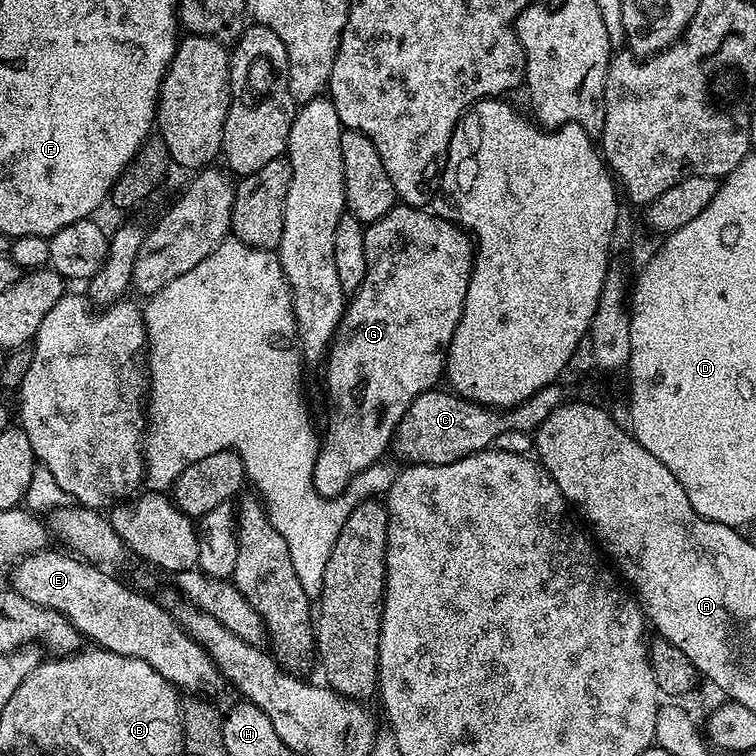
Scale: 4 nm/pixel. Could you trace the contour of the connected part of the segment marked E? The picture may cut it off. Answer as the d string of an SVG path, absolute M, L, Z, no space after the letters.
M64 550L52 551L35 552L24 557L20 563L11 565L11 591L22 594L22 598L26 598L38 606L58 610L80 631L81 637L88 639L89 636L95 647L105 648L106 651L114 654L142 658L146 662L150 662L150 666L154 666L154 670L158 670L158 674L162 674L179 689L210 690L217 686L219 680L222 680L222 674L216 661L209 655L208 649L202 647L173 619L171 611L165 605L163 608L158 601L151 600L150 597L143 596L142 593L135 592L132 588L127 588L122 581L115 580L108 573L111 571L105 570L103 567L89 564Z

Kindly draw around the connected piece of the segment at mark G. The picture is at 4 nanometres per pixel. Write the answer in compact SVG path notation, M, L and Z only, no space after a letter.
M403 202L397 203L396 207L391 208L386 215L382 218L378 218L372 224L367 225L364 229L364 249L366 250L366 278L363 282L360 283L360 289L347 301L344 316L340 320L340 325L338 326L338 330L336 331L335 336L332 337L332 346L328 349L328 355L326 357L326 365L328 364L328 369L324 372L324 384L328 387L328 400L332 403L332 417L328 420L328 429L323 429L322 439L320 441L320 453L318 454L318 458L316 459L315 466L315 486L318 491L320 491L323 496L336 496L340 492L346 488L347 484L354 478L359 471L366 470L367 467L371 466L372 463L378 461L389 451L390 445L392 443L392 435L396 433L396 427L398 426L398 422L402 422L402 416L406 414L406 410L410 406L410 402L414 402L414 398L418 398L418 394L422 394L423 392L433 391L437 387L436 384L439 380L442 380L442 377L446 372L446 365L448 363L448 347L450 346L450 342L452 341L452 335L454 334L454 330L458 326L458 322L462 318L462 310L464 309L464 303L466 302L466 290L468 289L468 284L472 281L472 266L474 263L474 240L469 233L465 232L463 228L452 224L448 220L444 219L443 216L438 216L433 214L431 211L425 210L420 206L413 206L410 204L405 204Z

